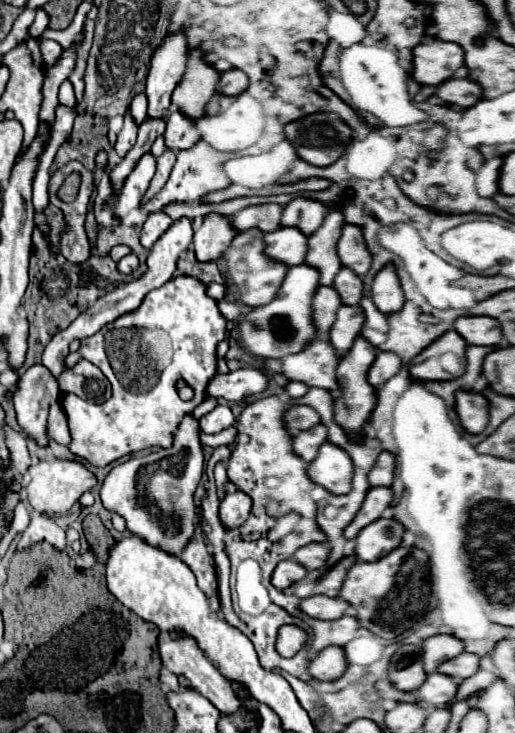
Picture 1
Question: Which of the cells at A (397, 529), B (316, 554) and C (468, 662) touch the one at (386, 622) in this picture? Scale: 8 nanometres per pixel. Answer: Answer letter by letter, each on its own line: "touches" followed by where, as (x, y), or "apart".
A: touches (380, 558)
B: apart
C: apart

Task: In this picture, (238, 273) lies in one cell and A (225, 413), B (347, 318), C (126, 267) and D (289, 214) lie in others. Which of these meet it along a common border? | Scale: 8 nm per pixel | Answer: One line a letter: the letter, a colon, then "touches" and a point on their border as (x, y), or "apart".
A: apart
B: apart
C: apart
D: apart

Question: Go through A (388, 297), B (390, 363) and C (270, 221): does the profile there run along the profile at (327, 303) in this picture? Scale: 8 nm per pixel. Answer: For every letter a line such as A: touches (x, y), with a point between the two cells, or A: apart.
A: apart
B: apart
C: apart

